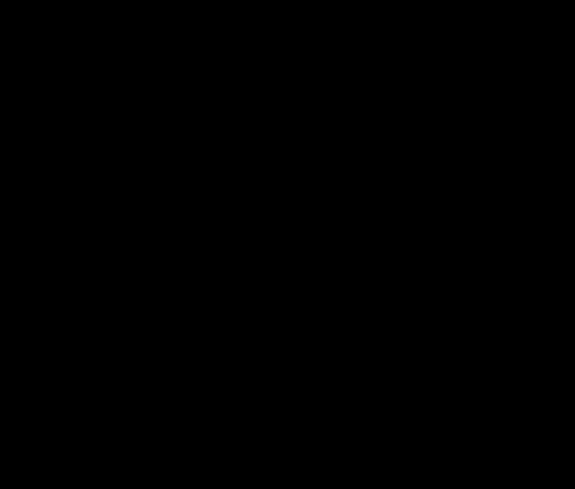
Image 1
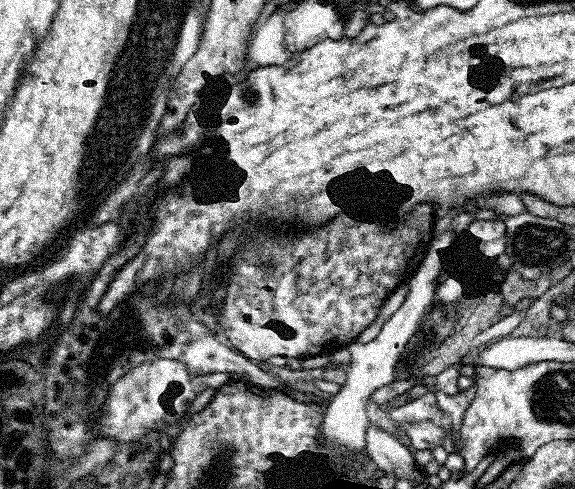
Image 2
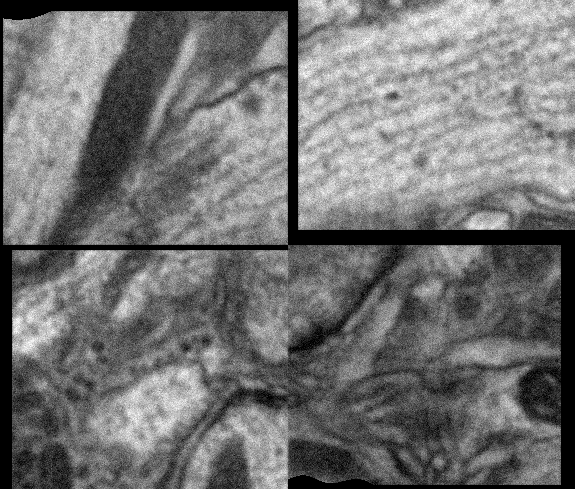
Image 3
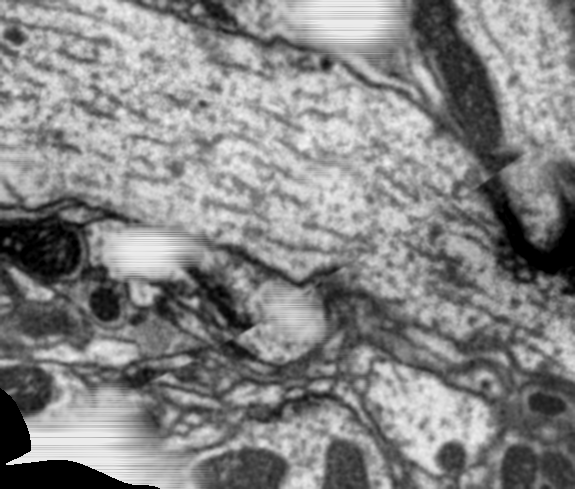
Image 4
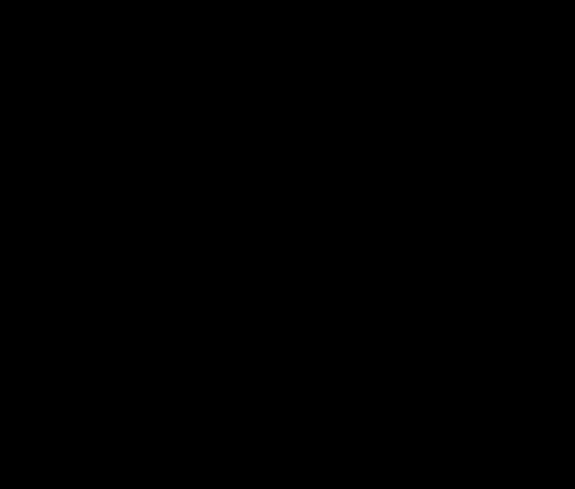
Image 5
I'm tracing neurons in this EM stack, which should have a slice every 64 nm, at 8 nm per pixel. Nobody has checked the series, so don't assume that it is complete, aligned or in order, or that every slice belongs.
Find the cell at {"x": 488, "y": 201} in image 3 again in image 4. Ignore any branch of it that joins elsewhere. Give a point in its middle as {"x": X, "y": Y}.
{"x": 79, "y": 214}

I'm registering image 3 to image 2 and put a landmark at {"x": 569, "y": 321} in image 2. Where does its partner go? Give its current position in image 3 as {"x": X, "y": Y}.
{"x": 551, "y": 318}

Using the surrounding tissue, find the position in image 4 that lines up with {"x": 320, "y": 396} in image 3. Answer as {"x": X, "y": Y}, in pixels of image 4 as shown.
{"x": 227, "y": 407}

